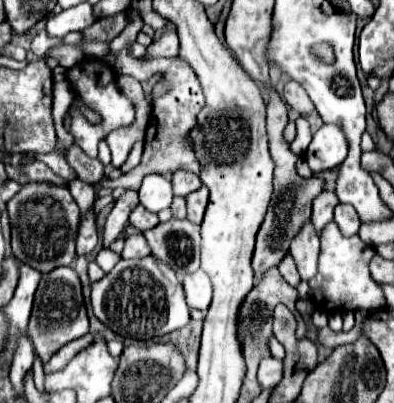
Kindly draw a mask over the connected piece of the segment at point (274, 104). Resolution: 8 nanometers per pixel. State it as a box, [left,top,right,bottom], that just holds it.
[253,91,325,281]

